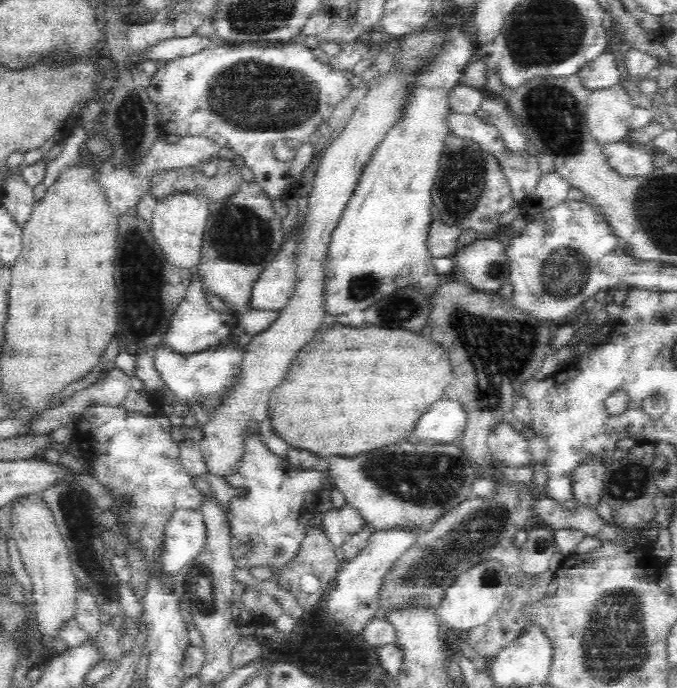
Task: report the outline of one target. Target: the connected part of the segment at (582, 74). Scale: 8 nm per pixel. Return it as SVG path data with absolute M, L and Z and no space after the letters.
M614 47L598 56L593 62L577 72L582 86L589 92L608 90L612 86L621 83L621 72L618 70L618 62Z

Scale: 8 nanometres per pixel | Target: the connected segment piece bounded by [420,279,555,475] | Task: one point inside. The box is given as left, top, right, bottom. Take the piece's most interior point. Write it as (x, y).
(495, 348)

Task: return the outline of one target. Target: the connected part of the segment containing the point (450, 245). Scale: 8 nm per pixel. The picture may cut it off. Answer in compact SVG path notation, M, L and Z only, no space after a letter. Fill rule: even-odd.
M440 218L433 220L427 238L430 256L434 259L453 257L459 249L457 245L461 231L459 226L448 226Z

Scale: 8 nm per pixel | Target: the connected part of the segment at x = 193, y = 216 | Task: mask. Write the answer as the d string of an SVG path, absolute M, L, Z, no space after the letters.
M199 191L194 193L177 192L157 202L151 218L151 233L166 257L166 262L176 268L189 270L198 266L202 238L208 220L209 202Z

